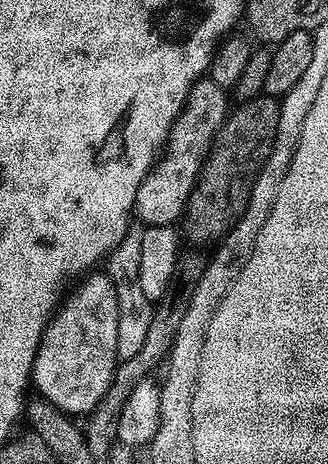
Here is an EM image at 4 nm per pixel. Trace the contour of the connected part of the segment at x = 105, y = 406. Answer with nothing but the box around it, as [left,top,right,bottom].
[86,260,200,446]

